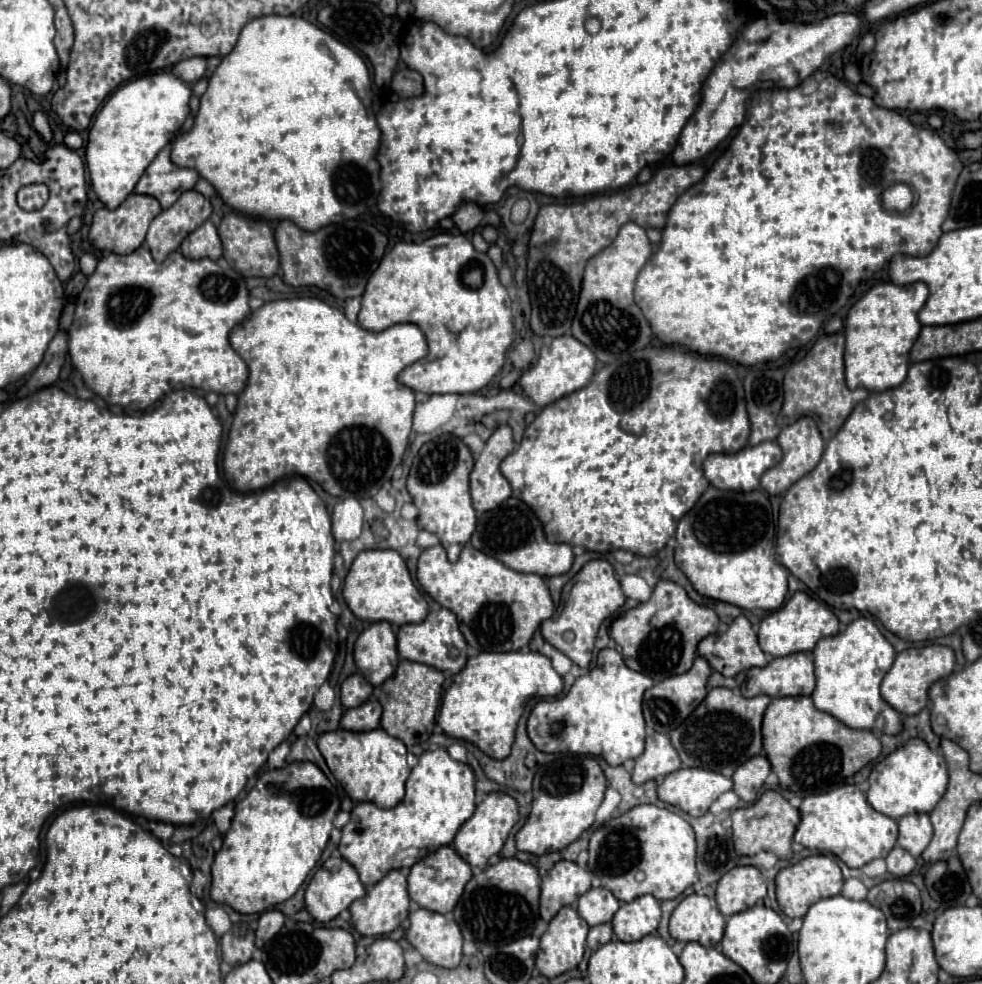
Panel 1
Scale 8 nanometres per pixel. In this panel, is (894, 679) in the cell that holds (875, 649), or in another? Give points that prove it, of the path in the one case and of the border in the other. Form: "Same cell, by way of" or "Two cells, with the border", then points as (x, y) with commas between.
Two cells, with the border (898, 651), (891, 669), (885, 673), (885, 677), (881, 681), (880, 692), (881, 697), (903, 717)

